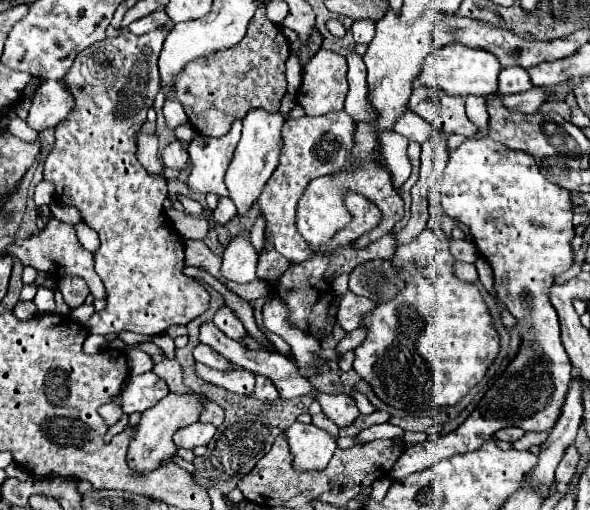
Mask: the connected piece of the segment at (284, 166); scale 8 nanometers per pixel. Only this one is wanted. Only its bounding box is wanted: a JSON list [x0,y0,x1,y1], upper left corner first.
[259,111,357,263]

